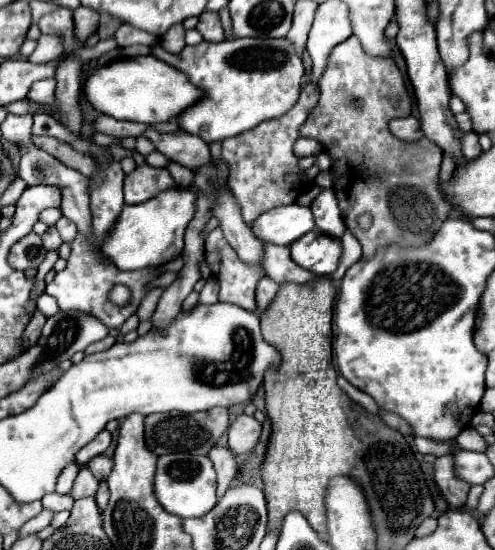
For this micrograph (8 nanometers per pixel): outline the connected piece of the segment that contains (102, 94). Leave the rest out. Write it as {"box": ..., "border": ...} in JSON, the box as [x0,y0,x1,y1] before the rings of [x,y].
{"box":[84,55,202,125],"border":[[[148,55],[116,59],[94,69],[94,73],[86,77],[84,95],[88,103],[104,115],[154,125],[178,117],[186,107],[202,97],[202,91],[194,87],[184,73],[176,71],[154,55]]]}

